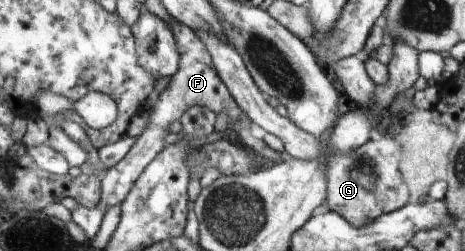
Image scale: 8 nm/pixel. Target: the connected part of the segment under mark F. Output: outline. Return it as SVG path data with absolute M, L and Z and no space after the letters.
M177 21L177 24L173 24L171 27L177 43L179 44L179 52L181 52L181 66L179 66L178 72L172 77L168 87L159 95L160 99L154 106L153 112L150 111L150 121L148 127L143 134L138 137L137 142L131 151L117 166L107 170L104 178L102 179L102 194L101 194L101 206L104 206L104 210L108 210L115 205L122 205L127 196L131 194L131 190L135 188L135 184L139 182L139 178L143 175L143 172L155 161L155 158L159 155L159 152L165 150L168 146L165 144L165 138L169 136L171 132L171 124L175 121L180 121L181 116L195 104L201 104L201 106L209 106L213 108L215 106L215 112L219 114L229 114L231 120L234 122L234 128L237 128L237 120L244 118L246 113L243 108L237 104L235 98L231 95L229 88L225 86L225 82L221 80L217 70L215 69L212 56L207 50L207 46L203 44L203 40L195 34L189 26Z

